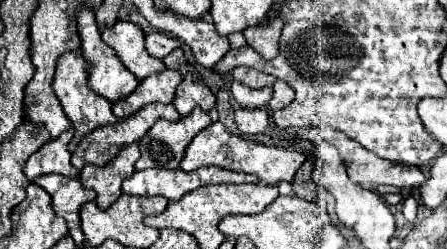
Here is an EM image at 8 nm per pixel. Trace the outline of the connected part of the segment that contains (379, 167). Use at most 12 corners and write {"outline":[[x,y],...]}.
{"outline":[[355,140],[337,148],[353,182],[411,190],[421,168],[383,160]]}

